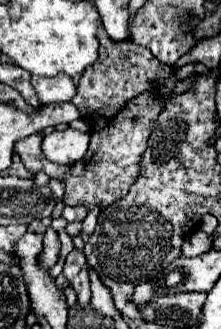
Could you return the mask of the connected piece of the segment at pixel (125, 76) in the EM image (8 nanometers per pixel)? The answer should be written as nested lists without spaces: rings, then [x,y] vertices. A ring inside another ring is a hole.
[[[101,30],[99,40],[101,56],[83,72],[77,84],[77,96],[71,100],[81,116],[91,120],[91,142],[87,156],[81,160],[81,164],[75,162],[67,166],[57,166],[49,162],[41,152],[44,137],[42,132],[17,142],[17,154],[21,156],[21,162],[29,172],[45,172],[49,178],[57,178],[63,182],[63,202],[67,206],[107,208],[109,204],[123,198],[129,192],[131,184],[141,176],[141,156],[147,150],[153,122],[163,112],[165,102],[193,88],[195,78],[199,76],[191,74],[185,80],[177,80],[171,94],[161,94],[159,84],[175,76],[173,66],[161,64],[147,48],[133,44],[131,40],[109,40],[106,30]]]

